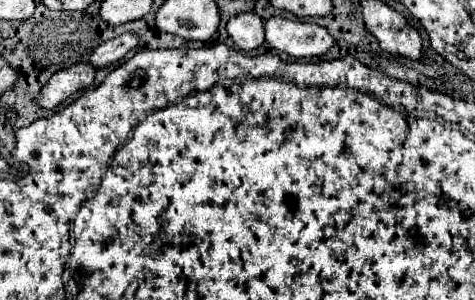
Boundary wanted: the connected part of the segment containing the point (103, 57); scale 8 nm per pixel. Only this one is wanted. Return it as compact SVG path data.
M125 33L121 37L115 37L115 39L109 39L105 43L101 43L93 53L91 53L91 59L89 63L95 67L95 69L101 69L101 67L107 67L115 61L121 61L131 49L135 49L139 43L139 39L131 33Z

